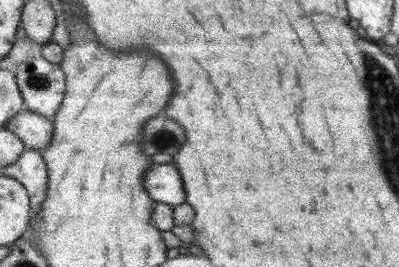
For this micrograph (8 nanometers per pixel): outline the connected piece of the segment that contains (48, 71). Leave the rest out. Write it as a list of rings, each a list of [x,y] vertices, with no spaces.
[[[31,57],[19,64],[17,80],[24,93],[26,110],[56,121],[67,97],[67,75],[61,63]]]

